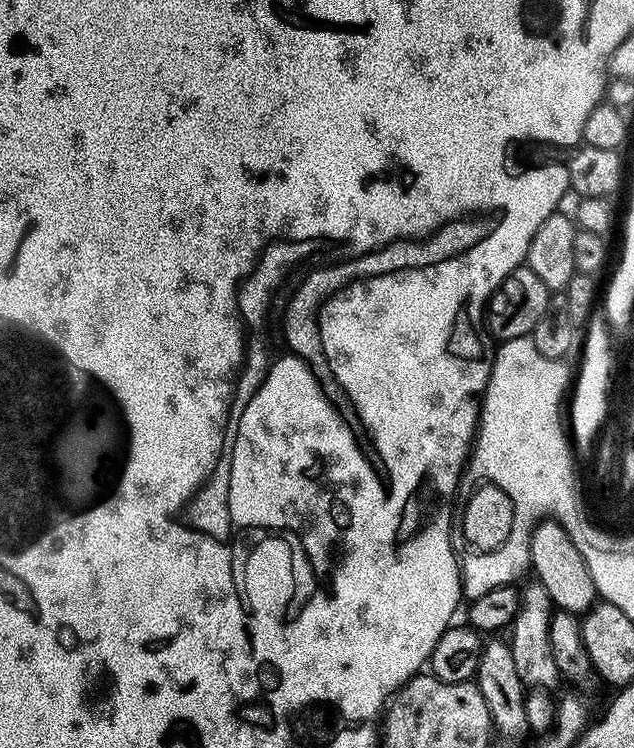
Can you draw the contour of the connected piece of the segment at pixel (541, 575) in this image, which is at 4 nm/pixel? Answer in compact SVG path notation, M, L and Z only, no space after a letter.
M541 520L532 531L530 568L536 571L535 579L548 592L548 597L559 611L582 614L597 603L594 578L590 578L590 570L582 554L578 554L573 533L566 531L555 520Z

